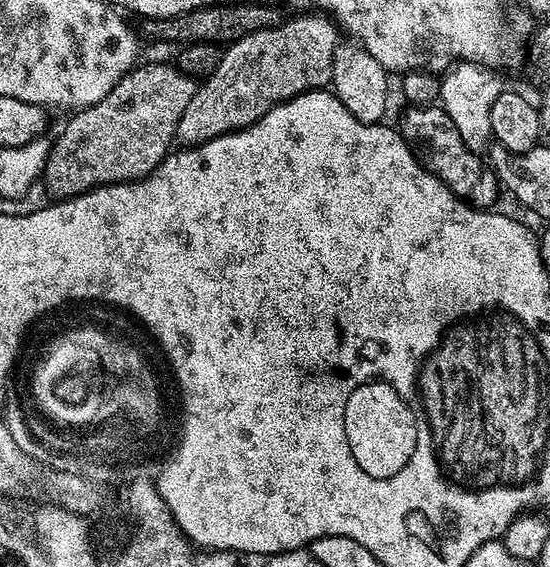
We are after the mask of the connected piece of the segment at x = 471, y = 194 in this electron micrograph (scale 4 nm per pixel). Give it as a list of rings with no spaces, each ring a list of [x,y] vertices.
[[[437,104],[406,109],[400,126],[399,134],[404,145],[410,146],[421,165],[430,170],[442,186],[448,186],[451,194],[470,204],[489,204],[493,198],[493,186],[498,185],[496,173],[486,163],[486,167],[481,163],[482,155],[478,151],[467,148],[445,109]]]

